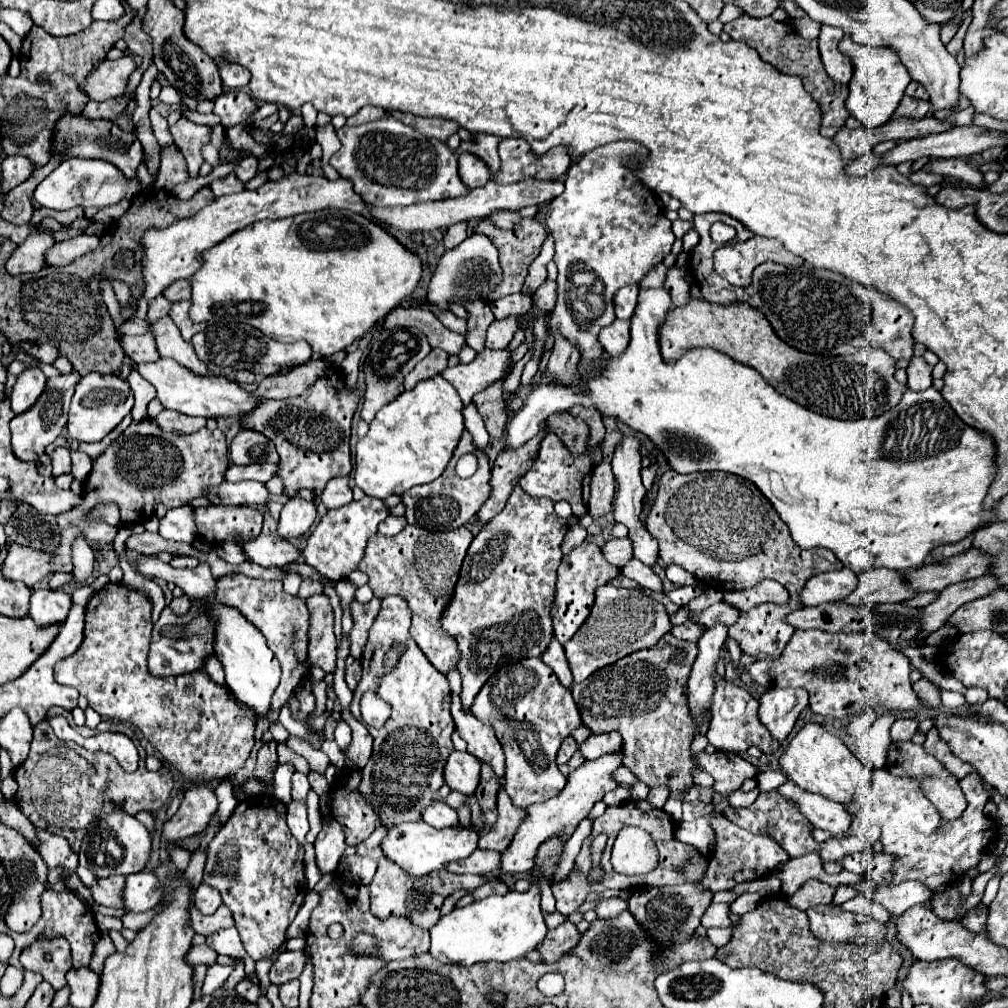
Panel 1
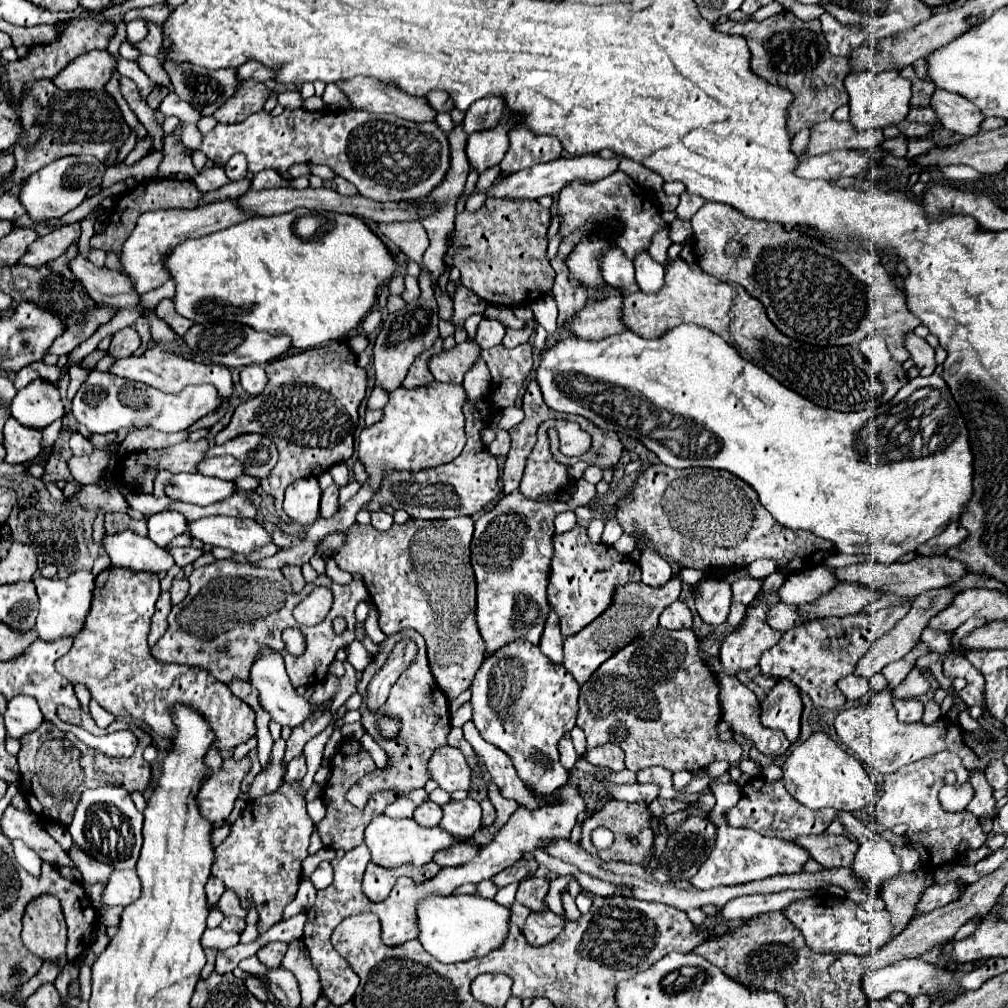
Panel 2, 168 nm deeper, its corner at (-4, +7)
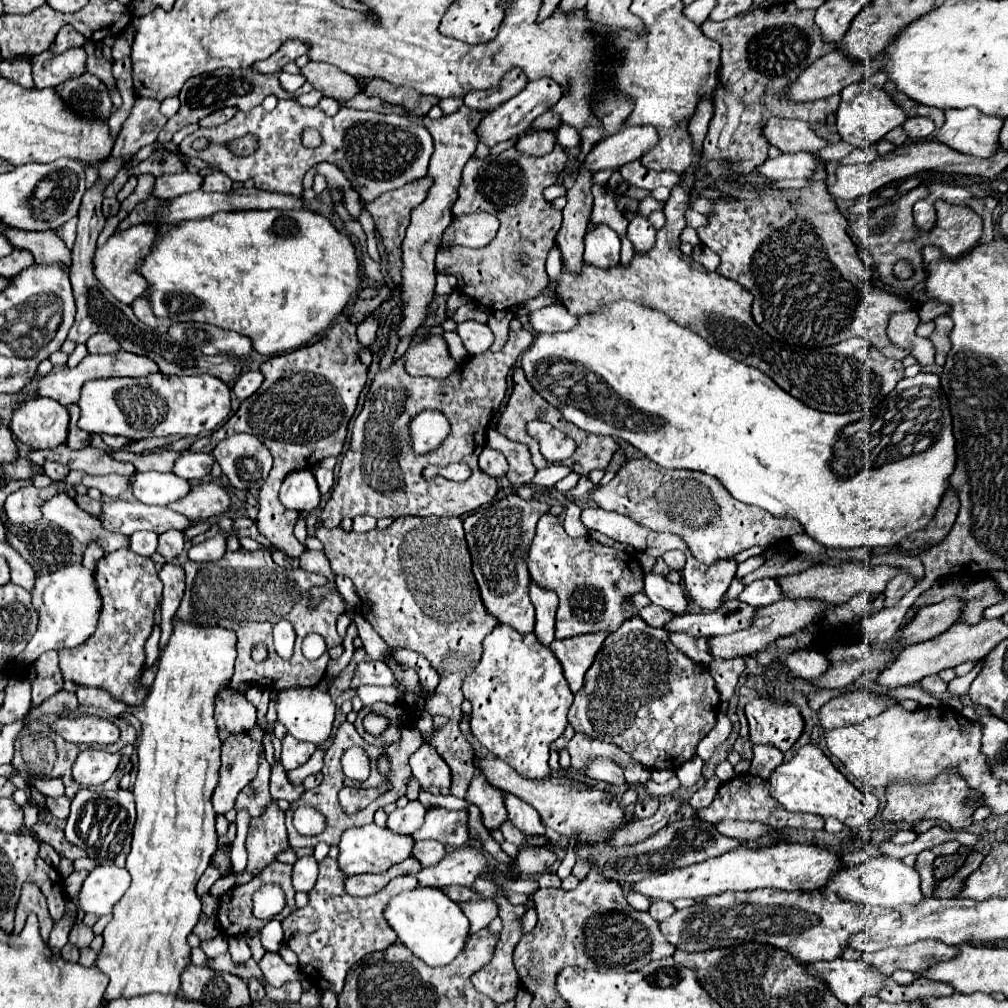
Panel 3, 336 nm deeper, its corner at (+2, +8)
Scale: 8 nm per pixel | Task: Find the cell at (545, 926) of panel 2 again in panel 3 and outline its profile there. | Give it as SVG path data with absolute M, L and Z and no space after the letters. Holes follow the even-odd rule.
M478 877L478 879L472 883L470 889L472 889L476 895L480 895L482 899L492 899L492 901L498 905L498 917L500 917L502 923L504 923L504 927L502 927L502 931L500 931L500 937L498 937L498 943L496 943L496 949L494 949L492 961L490 961L488 965L484 965L478 973L472 975L472 985L474 985L480 993L488 995L494 1003L504 1003L504 1001L508 1001L508 999L514 999L514 997L516 997L516 991L518 991L518 987L520 987L518 973L516 973L514 963L512 963L512 953L514 953L514 947L518 945L518 939L522 937L522 933L520 933L520 919L522 919L526 907L516 907L516 905L512 905L512 903L506 899L506 895L504 895L500 889L496 889L494 881L488 879L488 877Z

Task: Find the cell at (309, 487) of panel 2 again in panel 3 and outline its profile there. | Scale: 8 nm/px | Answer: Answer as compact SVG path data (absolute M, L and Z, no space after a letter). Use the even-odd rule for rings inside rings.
M302 469L288 475L280 489L280 501L284 507L300 513L314 511L320 505L320 491L314 473L310 469Z

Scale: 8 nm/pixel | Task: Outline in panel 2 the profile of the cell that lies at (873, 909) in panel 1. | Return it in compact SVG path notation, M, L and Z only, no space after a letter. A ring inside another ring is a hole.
M934 884L930 888L926 888L916 904L916 912L924 914L924 912L932 912L934 908L940 908L952 900L956 900L962 894L962 890L956 884Z

